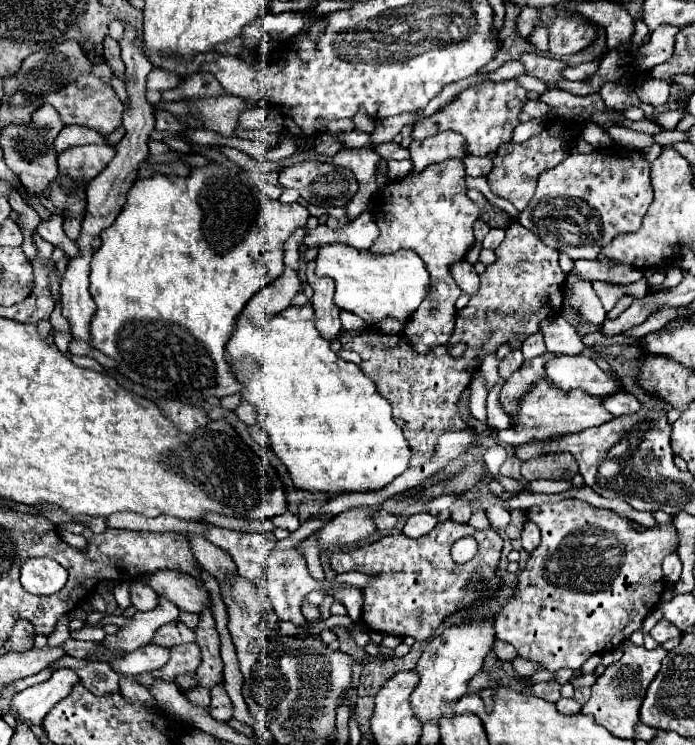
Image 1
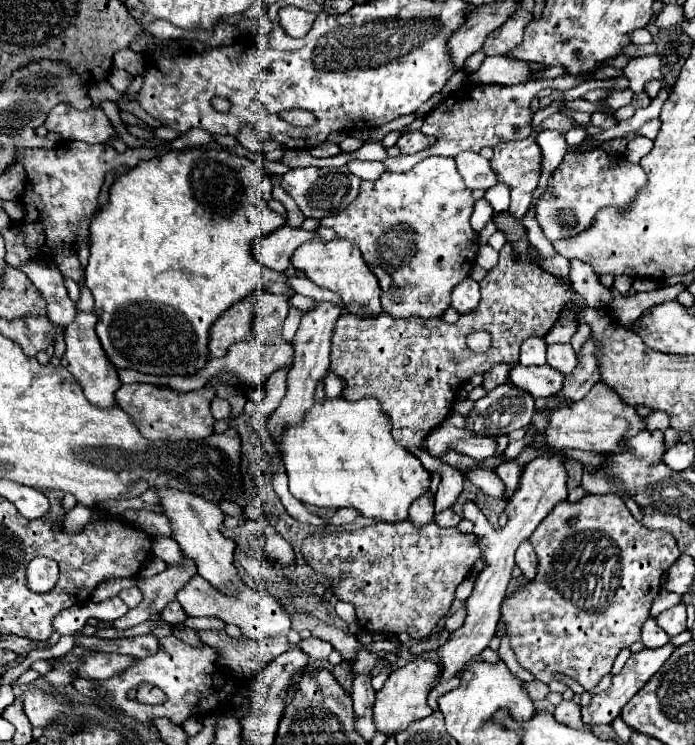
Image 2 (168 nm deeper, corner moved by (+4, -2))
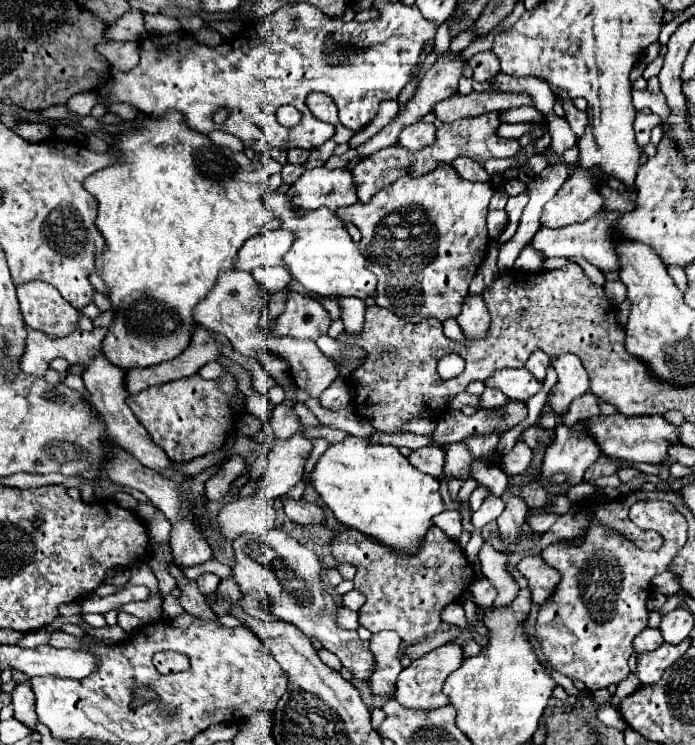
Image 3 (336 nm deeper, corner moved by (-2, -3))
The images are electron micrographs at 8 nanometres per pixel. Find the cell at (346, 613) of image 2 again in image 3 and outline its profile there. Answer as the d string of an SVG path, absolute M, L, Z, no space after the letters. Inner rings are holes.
M353 589L353 591L349 591L349 593L343 595L343 605L347 605L351 611L359 611L359 607L363 603L365 603L365 597L357 589Z

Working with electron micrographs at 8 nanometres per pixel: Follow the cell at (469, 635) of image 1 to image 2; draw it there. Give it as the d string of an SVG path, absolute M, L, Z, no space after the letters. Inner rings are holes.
M541 456L531 460L525 466L525 472L521 474L521 484L517 486L517 492L513 494L513 500L507 502L505 506L505 514L507 514L507 526L505 528L491 528L487 520L483 520L483 512L477 508L475 502L467 500L463 502L463 518L475 522L475 534L481 536L481 550L483 550L483 558L489 562L489 566L479 574L473 594L467 598L467 616L461 628L457 628L455 632L451 632L449 640L437 648L437 656L439 656L439 684L451 680L453 676L457 676L475 656L479 656L491 642L491 638L495 636L497 630L497 622L499 622L499 606L505 598L507 592L507 584L511 580L511 568L515 566L515 550L519 548L519 544L523 540L527 540L533 530L539 526L539 522L551 512L551 508L555 504L559 504L561 500L567 498L567 472L563 468L563 460L561 456Z

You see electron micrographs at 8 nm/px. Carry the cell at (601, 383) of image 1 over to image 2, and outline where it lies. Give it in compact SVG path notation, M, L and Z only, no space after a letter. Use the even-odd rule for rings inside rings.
M517 364L511 374L509 382L525 388L529 394L537 398L549 398L555 396L561 390L565 376L561 376L555 368L549 368L549 364L543 366L521 366Z

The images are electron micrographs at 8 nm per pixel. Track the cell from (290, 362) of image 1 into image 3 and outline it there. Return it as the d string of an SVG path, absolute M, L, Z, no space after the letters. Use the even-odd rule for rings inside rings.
M349 435L345 441L331 445L317 461L309 477L309 487L321 495L325 505L333 511L335 519L341 521L343 527L357 529L367 537L375 537L375 541L383 541L383 545L387 545L387 549L395 549L395 553L417 553L419 541L423 541L427 529L435 525L433 517L445 511L439 495L439 481L435 477L415 469L397 447L369 445L365 437Z

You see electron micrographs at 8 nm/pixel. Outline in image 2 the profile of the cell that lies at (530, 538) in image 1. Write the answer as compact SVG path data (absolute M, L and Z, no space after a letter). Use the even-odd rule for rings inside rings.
M525 540L519 548L517 548L517 554L515 554L515 564L521 568L521 572L525 574L525 578L535 578L535 568L537 568L537 556L535 556L535 550L531 546L529 540Z

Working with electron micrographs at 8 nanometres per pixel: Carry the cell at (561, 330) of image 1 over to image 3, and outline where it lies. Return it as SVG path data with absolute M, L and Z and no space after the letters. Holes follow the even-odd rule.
M571 353L559 355L553 361L553 367L557 371L557 383L549 391L545 405L541 409L541 415L543 413L561 415L569 409L569 405L575 397L581 397L583 393L589 391L589 377L587 377L587 371L585 371L583 363L579 361L579 357L575 357Z

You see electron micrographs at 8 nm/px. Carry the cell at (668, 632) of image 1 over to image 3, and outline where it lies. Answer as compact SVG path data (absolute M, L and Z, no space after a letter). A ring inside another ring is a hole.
M645 629L643 633L639 633L635 637L635 643L633 643L633 649L637 655L645 653L645 651L655 651L659 645L663 643L663 637L659 633L659 629Z

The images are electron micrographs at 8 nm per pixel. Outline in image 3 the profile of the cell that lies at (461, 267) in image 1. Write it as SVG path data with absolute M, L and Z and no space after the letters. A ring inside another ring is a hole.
M469 295L463 301L461 313L457 317L459 327L463 329L467 339L483 339L487 337L487 329L489 329L489 311L485 307L485 301L481 299L481 295Z

